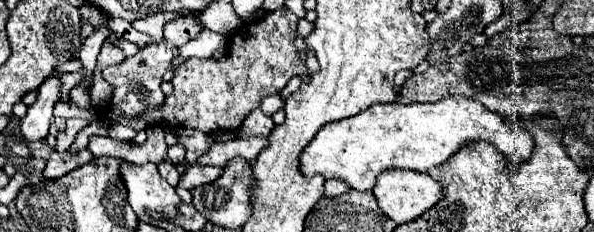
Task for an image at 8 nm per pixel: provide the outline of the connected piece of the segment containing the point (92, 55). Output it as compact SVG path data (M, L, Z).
M100 25L100 27L94 29L94 33L84 41L84 47L80 49L80 61L86 69L86 77L82 79L82 83L88 83L88 87L92 85L92 71L96 67L96 57L98 57L100 49L102 49L102 43L106 41L108 35L110 35L108 27Z

